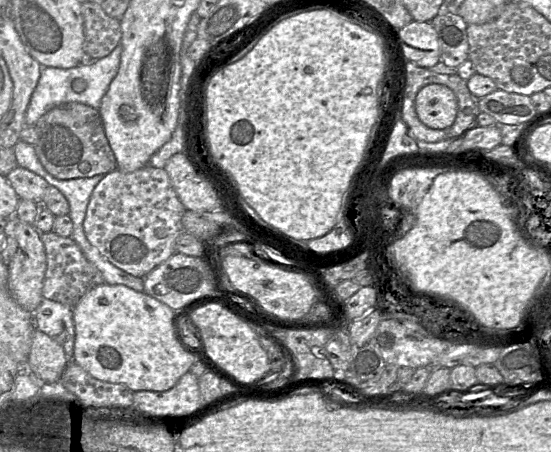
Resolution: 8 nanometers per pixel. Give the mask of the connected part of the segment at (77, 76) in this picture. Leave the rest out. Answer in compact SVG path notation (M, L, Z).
M119 43L109 55L101 59L86 55L87 66L43 67L26 110L25 125L34 126L44 114L63 103L78 102L98 109L102 97L118 72L121 53L122 45Z

